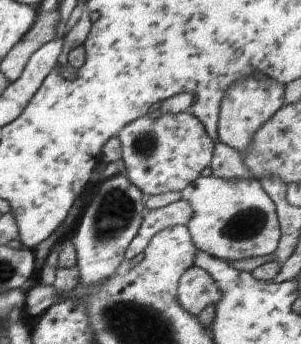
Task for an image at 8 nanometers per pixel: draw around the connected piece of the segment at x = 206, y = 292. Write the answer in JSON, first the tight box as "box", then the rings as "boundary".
{"box":[177,266,221,317],"boundary":[[[191,266],[179,280],[177,301],[189,315],[197,317],[207,305],[221,301],[221,289],[203,268]]]}

